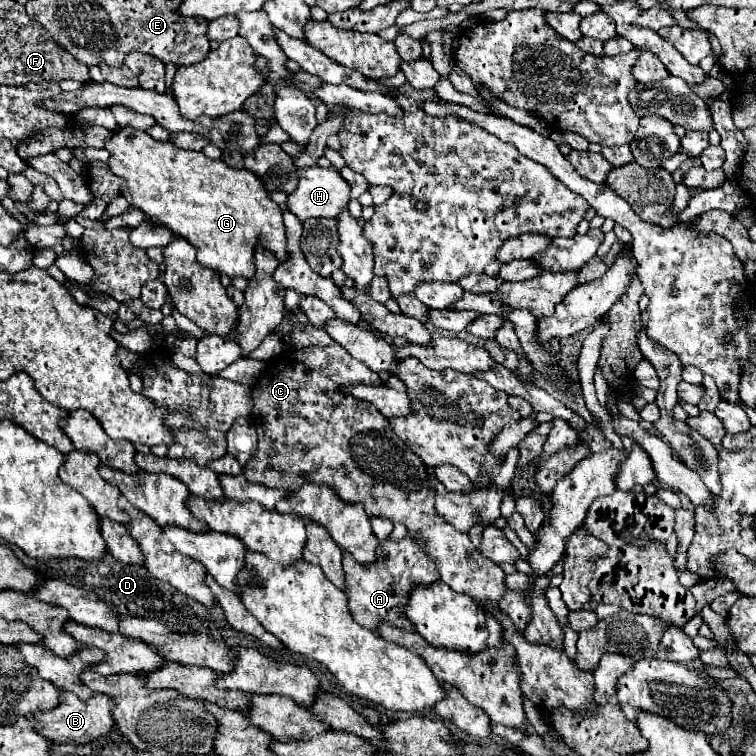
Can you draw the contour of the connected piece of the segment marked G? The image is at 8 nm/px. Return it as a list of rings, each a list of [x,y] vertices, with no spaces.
[[[120,128],[116,132],[112,132],[112,136],[106,140],[106,146],[104,146],[108,152],[110,152],[110,160],[108,160],[108,166],[110,166],[110,172],[120,176],[124,180],[122,184],[122,196],[136,208],[140,208],[154,224],[160,224],[160,226],[166,226],[168,230],[172,230],[174,236],[180,236],[184,240],[188,240],[196,250],[198,250],[198,262],[204,264],[206,268],[212,268],[216,272],[224,272],[228,274],[230,278],[234,276],[244,276],[244,278],[252,278],[254,276],[254,244],[256,240],[262,242],[264,248],[268,248],[270,252],[274,252],[278,256],[280,262],[286,260],[286,234],[284,234],[284,224],[282,224],[282,210],[278,208],[278,204],[274,204],[268,196],[268,192],[264,190],[264,186],[260,184],[260,180],[250,172],[250,170],[234,170],[230,166],[226,166],[222,160],[210,160],[206,158],[202,152],[192,152],[192,150],[182,150],[182,148],[174,148],[172,142],[156,142],[152,136],[148,136],[144,130],[136,130],[136,128]]]

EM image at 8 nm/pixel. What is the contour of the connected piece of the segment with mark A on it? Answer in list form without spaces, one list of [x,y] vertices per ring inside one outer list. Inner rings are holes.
[[[406,534],[402,540],[384,540],[382,546],[378,546],[378,560],[372,564],[358,564],[348,552],[344,552],[342,570],[348,608],[354,620],[370,630],[378,630],[382,620],[396,628],[414,630],[414,624],[404,614],[408,594],[414,584],[432,584],[438,580],[438,566],[422,550],[420,538],[412,538],[410,534]]]

